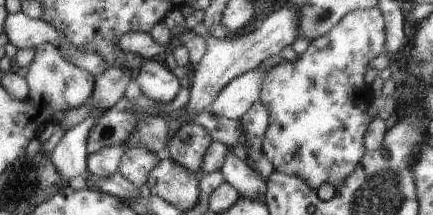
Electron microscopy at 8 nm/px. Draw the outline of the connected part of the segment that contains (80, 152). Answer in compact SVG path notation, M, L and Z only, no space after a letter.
M91 112L83 122L68 130L49 154L51 162L64 178L72 179L77 175L85 175L91 147L88 145L89 129L103 113Z

